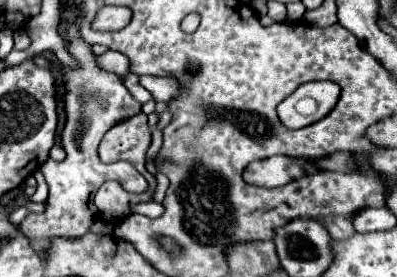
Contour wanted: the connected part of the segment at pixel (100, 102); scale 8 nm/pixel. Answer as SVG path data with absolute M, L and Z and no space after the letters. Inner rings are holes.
M73 23L67 33L67 51L81 63L81 69L71 71L69 79L65 81L65 111L67 111L67 123L61 133L61 147L65 149L67 157L63 161L49 159L41 165L41 173L47 179L49 185L49 197L43 213L29 213L17 229L31 239L33 251L41 253L41 259L47 257L47 243L49 237L81 237L89 233L93 227L99 212L93 203L93 195L105 181L119 181L125 191L129 193L143 193L147 191L147 179L141 177L141 173L129 163L129 161L117 161L117 163L101 163L97 155L97 145L103 139L103 135L117 125L119 121L125 121L137 113L141 113L141 103L137 103L121 79L117 75L107 75L95 65L95 55L91 53L91 45L87 45L79 33L77 25ZM89 91L97 91L95 97L89 95Z

